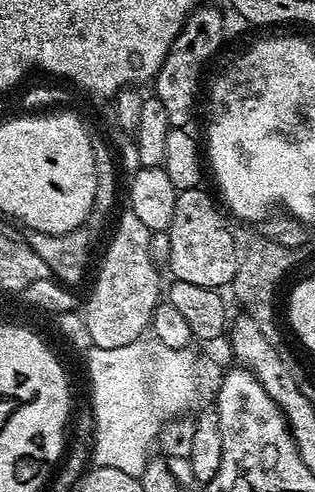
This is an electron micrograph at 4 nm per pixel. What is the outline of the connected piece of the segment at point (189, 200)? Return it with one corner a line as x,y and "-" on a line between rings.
205,187
180,190
175,199
175,215
171,215
171,227
167,230
170,237
170,253
167,260
167,267
174,274
176,280
183,283
195,283
198,287
220,290
221,285
228,286
233,280
236,271
236,249
237,244
233,242
234,230
225,226
221,218
218,202
214,194
209,194

